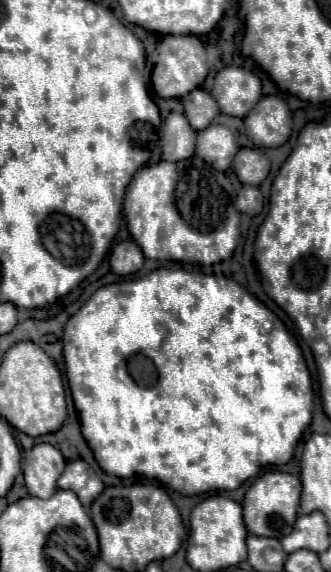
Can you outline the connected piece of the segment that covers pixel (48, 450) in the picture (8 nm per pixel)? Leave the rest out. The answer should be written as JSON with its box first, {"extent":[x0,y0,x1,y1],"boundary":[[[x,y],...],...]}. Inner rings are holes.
{"extent":[23,443,65,499],"boundary":[[[39,443],[25,453],[23,475],[29,495],[49,499],[57,489],[57,479],[65,469],[65,459],[57,447],[51,443]],[[57,463],[57,471],[55,471]]]}

